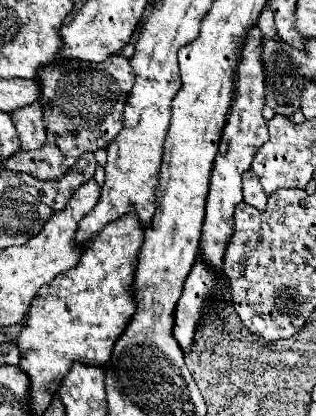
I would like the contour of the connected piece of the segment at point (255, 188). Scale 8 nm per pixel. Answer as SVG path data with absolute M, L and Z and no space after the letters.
M247 170L243 174L243 196L245 196L247 204L251 204L251 206L255 206L259 210L261 208L265 210L265 206L267 206L267 194L263 192L261 184L257 182L257 178L255 178L255 174L251 170Z

